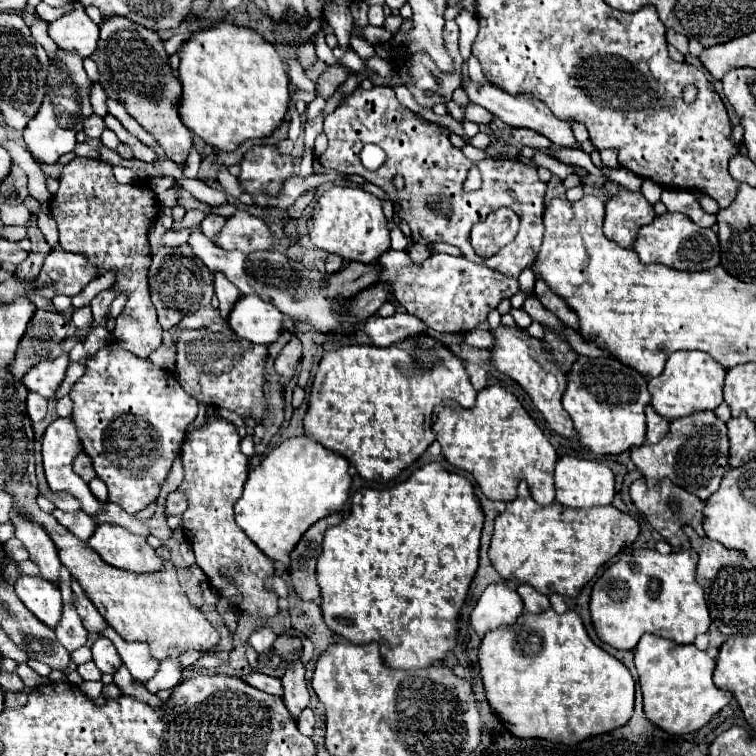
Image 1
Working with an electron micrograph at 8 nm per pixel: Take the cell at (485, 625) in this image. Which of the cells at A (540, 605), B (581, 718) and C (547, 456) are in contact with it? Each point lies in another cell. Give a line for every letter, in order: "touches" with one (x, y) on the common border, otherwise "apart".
A: touches (520, 597)
B: touches (502, 626)
C: apart

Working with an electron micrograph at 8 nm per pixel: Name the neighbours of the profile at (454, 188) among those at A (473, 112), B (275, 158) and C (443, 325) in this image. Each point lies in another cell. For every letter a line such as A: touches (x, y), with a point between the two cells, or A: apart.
A: apart
B: apart
C: touches (489, 266)

